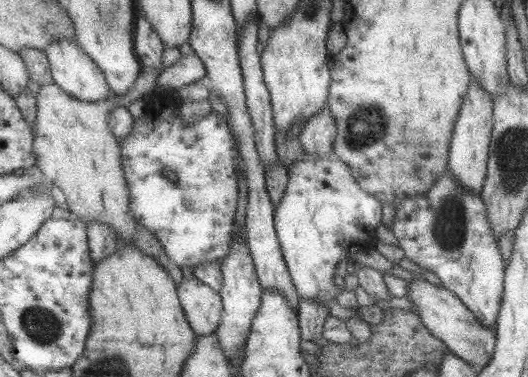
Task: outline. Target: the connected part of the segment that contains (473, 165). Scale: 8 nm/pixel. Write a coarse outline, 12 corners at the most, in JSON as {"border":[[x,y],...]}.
{"border":[[473,80],[462,100],[448,171],[480,194],[486,181],[493,99]]}

